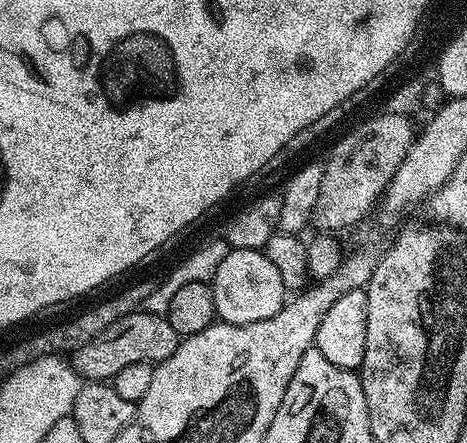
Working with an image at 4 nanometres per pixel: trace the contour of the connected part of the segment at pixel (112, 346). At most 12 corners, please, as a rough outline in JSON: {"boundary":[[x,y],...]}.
{"boundary":[[168,315],[119,318],[111,334],[72,353],[89,382],[112,381],[123,366],[162,364],[181,335]]}

